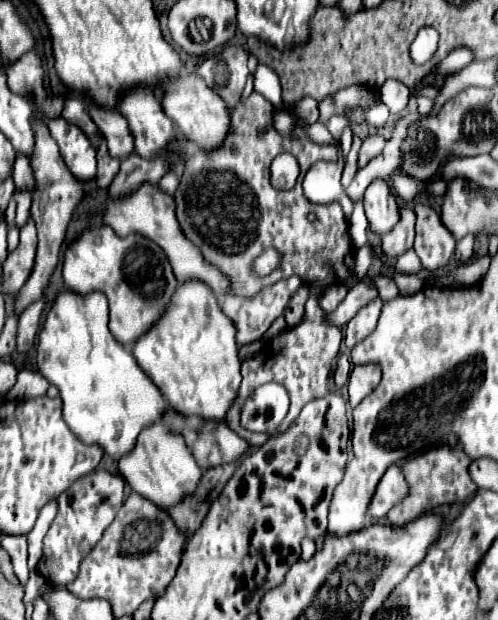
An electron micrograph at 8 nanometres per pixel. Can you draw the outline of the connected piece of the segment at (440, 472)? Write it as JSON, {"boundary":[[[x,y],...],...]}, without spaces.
{"boundary":[[[440,444],[438,448],[432,448],[432,450],[416,456],[416,458],[404,462],[402,470],[404,470],[404,476],[410,484],[410,494],[388,512],[388,520],[392,524],[402,526],[402,524],[416,520],[424,512],[442,506],[442,504],[466,502],[478,490],[476,484],[472,482],[470,474],[468,474],[470,462],[472,460],[464,454],[460,444],[456,444],[456,448],[450,448],[450,444]]]}

